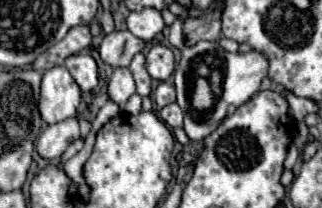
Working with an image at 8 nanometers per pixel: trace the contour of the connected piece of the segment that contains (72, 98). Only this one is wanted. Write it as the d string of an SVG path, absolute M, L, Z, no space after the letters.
M54 66L42 76L38 100L40 116L46 124L56 124L76 116L80 106L80 88L64 66Z

